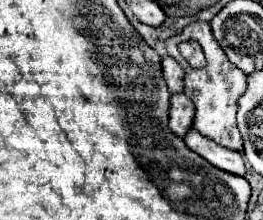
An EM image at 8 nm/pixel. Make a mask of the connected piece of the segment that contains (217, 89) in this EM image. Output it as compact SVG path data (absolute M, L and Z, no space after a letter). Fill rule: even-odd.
M193 22L189 24L181 34L173 36L167 40L167 52L169 56L173 56L185 70L185 96L189 96L197 108L197 114L195 114L195 120L193 120L193 128L197 132L201 132L205 138L221 144L221 146L227 146L231 150L239 150L243 146L241 142L241 134L237 130L237 122L235 122L235 112L237 112L237 100L239 96L245 92L245 86L247 86L247 76L229 62L229 58L225 56L225 52L221 50L221 46L217 44L217 40L213 38L213 32L211 32L211 26L209 22ZM187 40L197 40L205 52L205 58L207 58L207 66L197 70L197 68L191 68L189 62L181 56L179 52L179 44L181 42L187 42Z

